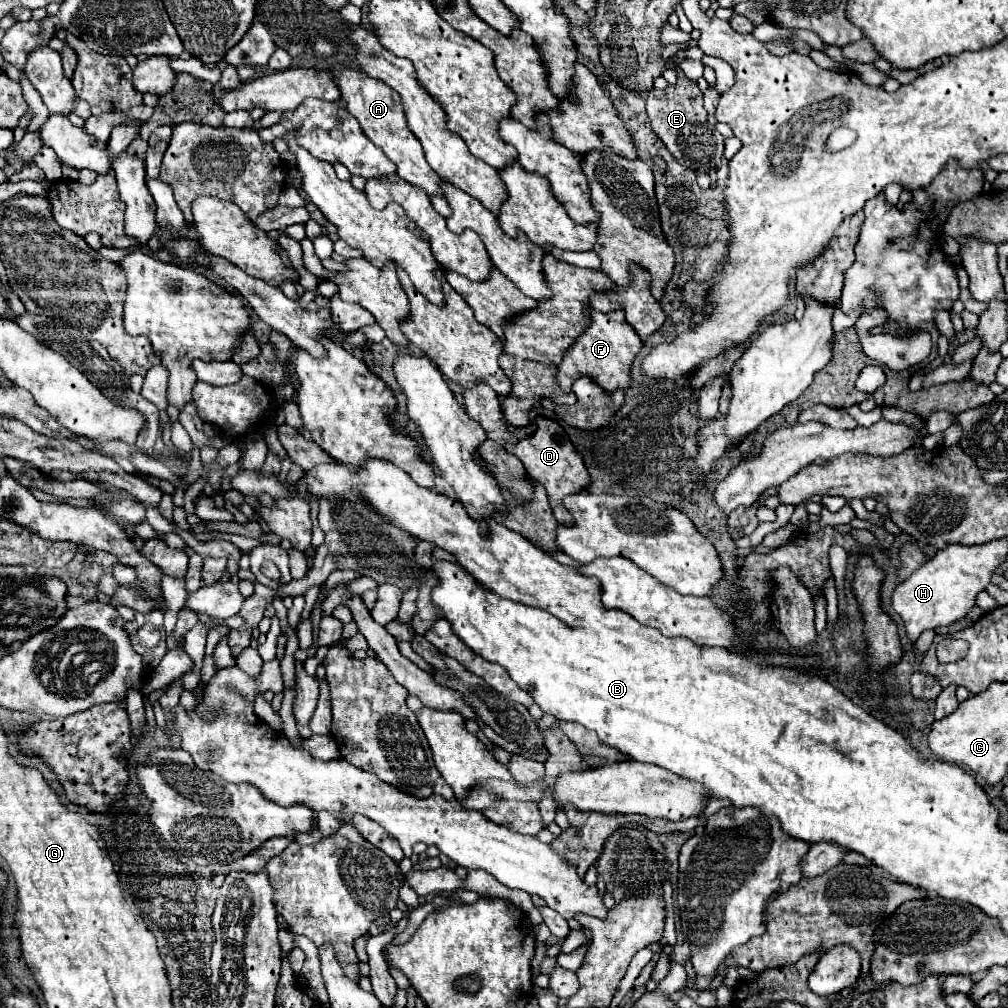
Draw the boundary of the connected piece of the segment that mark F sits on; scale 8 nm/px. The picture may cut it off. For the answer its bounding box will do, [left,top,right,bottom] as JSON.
[557,310,643,392]

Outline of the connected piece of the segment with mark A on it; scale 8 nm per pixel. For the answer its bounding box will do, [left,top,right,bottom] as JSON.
[331,64,451,218]

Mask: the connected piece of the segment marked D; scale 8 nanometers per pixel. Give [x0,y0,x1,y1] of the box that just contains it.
[511,418,591,524]

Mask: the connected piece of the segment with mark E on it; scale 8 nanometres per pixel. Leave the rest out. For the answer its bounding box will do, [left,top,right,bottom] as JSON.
[647,74,725,174]

